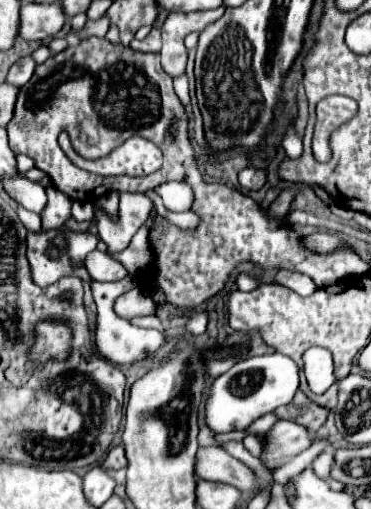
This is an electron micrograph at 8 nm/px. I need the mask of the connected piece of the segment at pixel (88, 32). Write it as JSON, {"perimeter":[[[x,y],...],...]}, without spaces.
{"perimeter":[[[106,16],[96,21],[87,20],[84,29],[80,33],[73,33],[73,31],[70,30],[66,38],[74,38],[76,41],[82,41],[91,36],[103,38],[108,32],[109,27],[109,19]]]}

